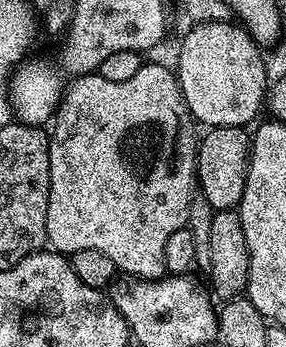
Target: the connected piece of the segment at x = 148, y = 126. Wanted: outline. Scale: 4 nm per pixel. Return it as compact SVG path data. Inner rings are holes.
M148 61L130 80L105 80L97 72L85 74L74 79L68 90L62 91L59 105L53 115L53 125L49 130L49 204L47 205L47 240L52 251L64 256L81 252L81 248L97 248L97 252L105 252L109 260L124 275L138 276L143 280L161 278L165 274L165 240L173 236L173 232L184 229L192 195L197 190L197 129L196 123L187 109L179 80L174 69L158 66Z

